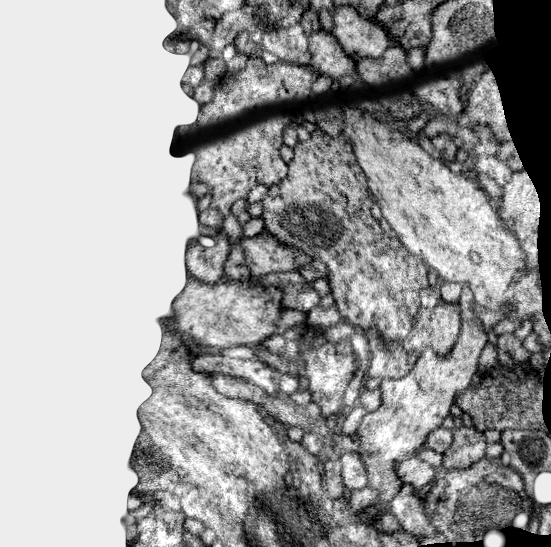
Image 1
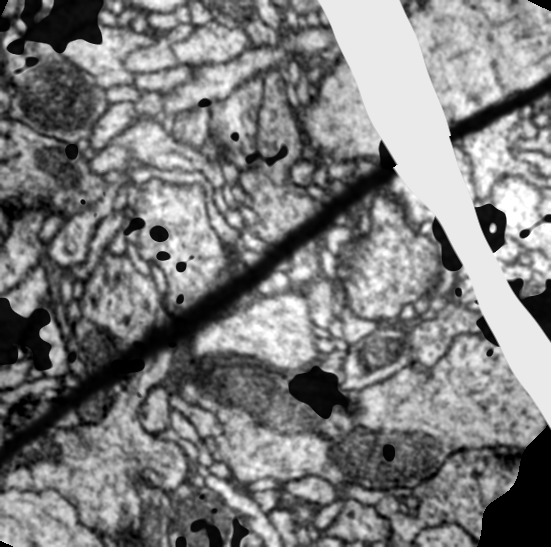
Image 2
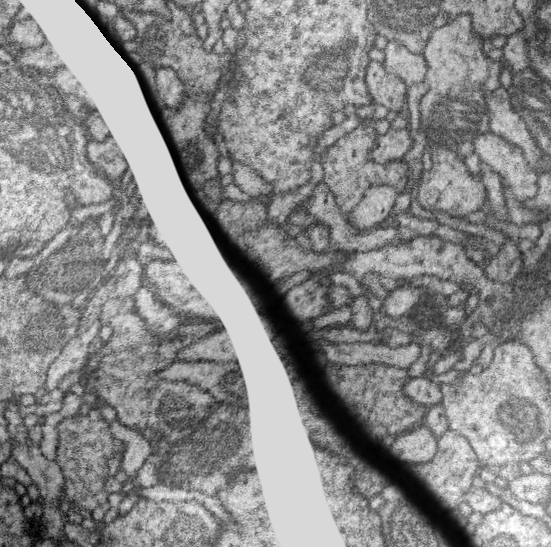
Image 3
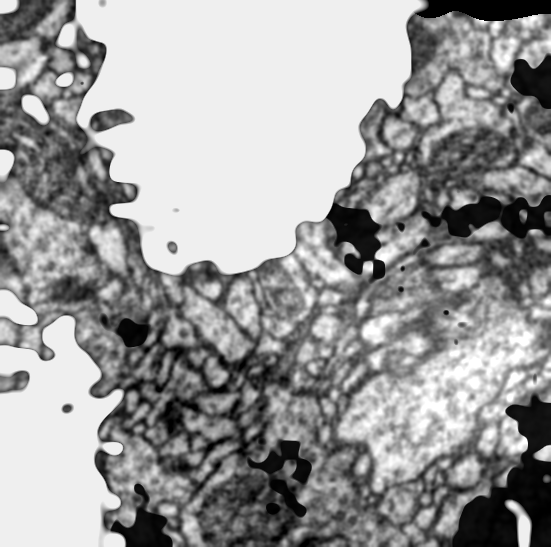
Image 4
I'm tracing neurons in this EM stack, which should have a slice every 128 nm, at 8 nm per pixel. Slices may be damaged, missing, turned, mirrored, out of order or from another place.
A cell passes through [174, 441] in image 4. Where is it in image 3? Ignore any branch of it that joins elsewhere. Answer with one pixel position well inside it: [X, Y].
[137, 448]

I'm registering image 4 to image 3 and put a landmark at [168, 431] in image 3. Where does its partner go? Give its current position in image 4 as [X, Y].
[195, 488]

